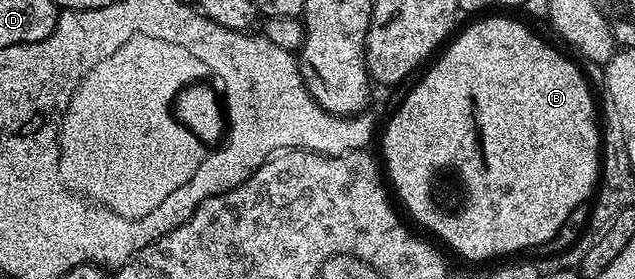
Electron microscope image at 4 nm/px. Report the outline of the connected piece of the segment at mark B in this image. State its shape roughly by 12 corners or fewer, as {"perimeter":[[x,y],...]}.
{"perimeter":[[465,27],[381,130],[407,209],[471,262],[596,193],[586,76]]}

